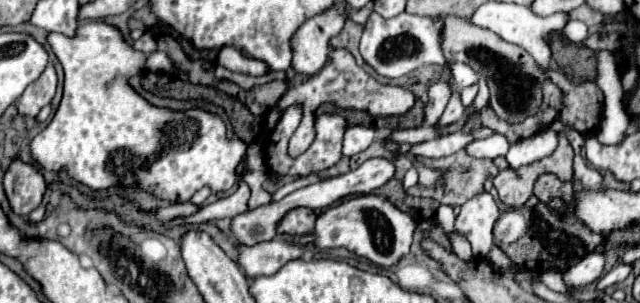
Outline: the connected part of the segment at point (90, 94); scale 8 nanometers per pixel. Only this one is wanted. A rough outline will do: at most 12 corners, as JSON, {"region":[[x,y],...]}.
{"region":[[100,19],[46,39],[64,67],[42,169],[170,203],[236,185],[206,109],[140,97],[146,55]]}

